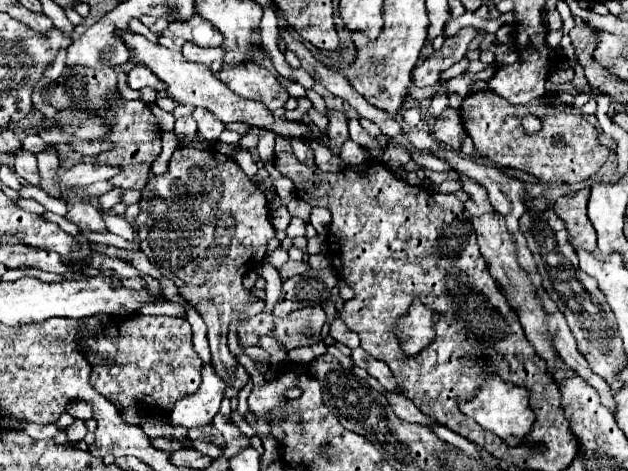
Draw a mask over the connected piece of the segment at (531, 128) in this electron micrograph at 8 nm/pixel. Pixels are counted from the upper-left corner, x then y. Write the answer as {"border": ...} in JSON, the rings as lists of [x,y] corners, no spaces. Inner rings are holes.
{"border":[[[529,113],[529,115],[525,115],[525,117],[521,119],[521,125],[523,125],[523,129],[525,129],[527,135],[535,135],[535,133],[539,133],[539,129],[541,129],[541,119]]]}

